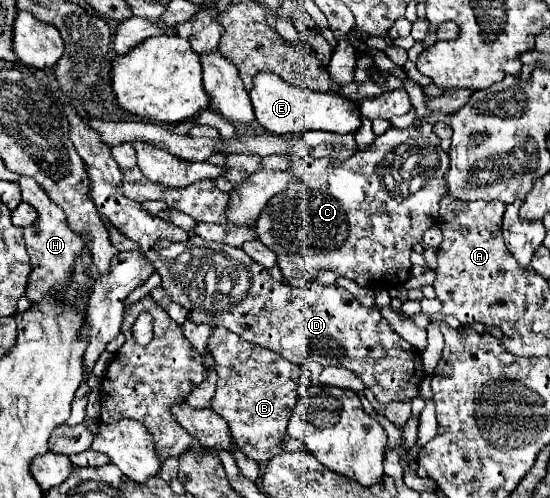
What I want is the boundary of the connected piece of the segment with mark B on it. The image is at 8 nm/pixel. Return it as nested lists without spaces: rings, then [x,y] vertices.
[[[222,327],[212,329],[208,351],[218,375],[210,409],[228,421],[236,447],[260,465],[266,465],[280,453],[302,449],[302,443],[290,439],[286,433],[288,419],[298,401],[300,367],[266,347],[248,343],[232,331],[224,331]]]

